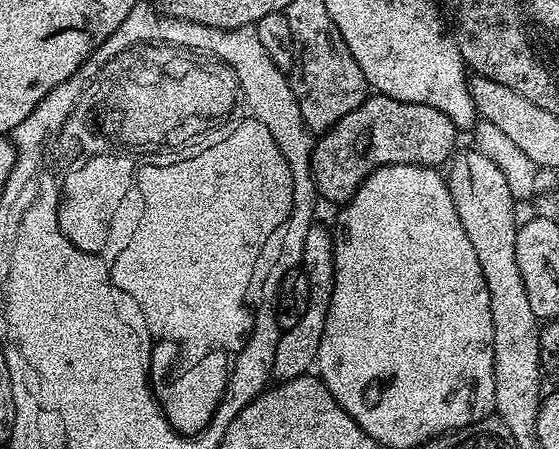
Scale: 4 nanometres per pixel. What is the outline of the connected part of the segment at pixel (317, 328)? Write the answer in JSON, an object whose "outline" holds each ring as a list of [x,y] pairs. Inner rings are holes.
{"outline":[[[310,226],[308,237],[304,237],[302,250],[300,267],[305,274],[306,284],[310,287],[306,294],[306,308],[303,309],[296,325],[292,325],[292,329],[282,331],[276,341],[276,357],[272,375],[278,381],[305,375],[318,362],[320,337],[324,337],[324,321],[328,313],[328,305],[332,301],[332,285],[334,284],[334,236],[329,226],[318,226]]]}

